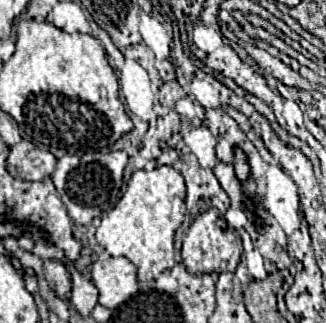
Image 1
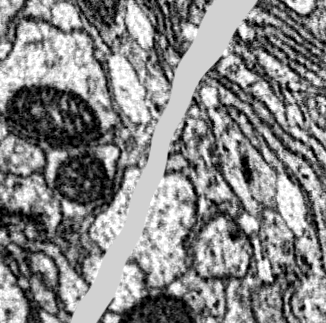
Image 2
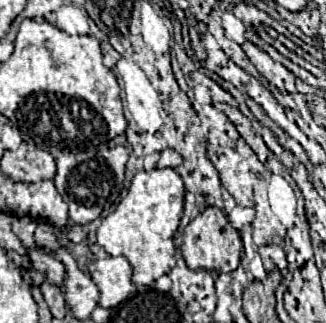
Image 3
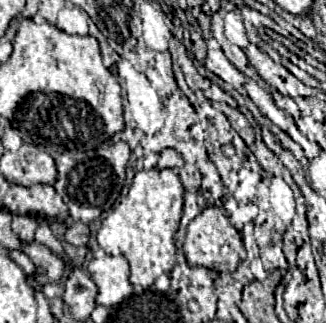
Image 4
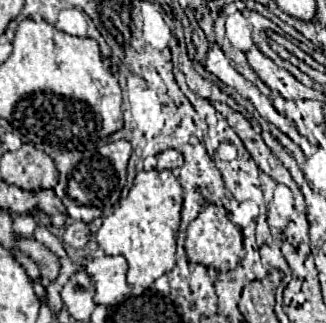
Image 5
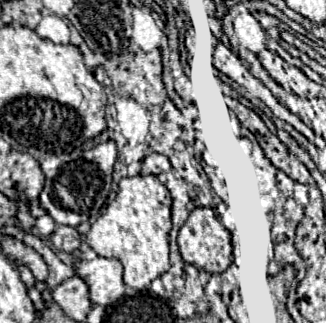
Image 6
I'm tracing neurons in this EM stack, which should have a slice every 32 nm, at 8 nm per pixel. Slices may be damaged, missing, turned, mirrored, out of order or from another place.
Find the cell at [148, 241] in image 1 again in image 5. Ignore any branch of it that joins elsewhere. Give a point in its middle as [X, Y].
[143, 229]

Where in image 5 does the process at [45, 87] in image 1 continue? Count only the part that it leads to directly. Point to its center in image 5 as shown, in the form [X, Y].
[53, 88]

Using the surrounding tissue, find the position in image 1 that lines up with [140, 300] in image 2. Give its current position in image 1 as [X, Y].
[129, 294]

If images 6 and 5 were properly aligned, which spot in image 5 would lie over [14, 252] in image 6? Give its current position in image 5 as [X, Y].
[25, 248]

